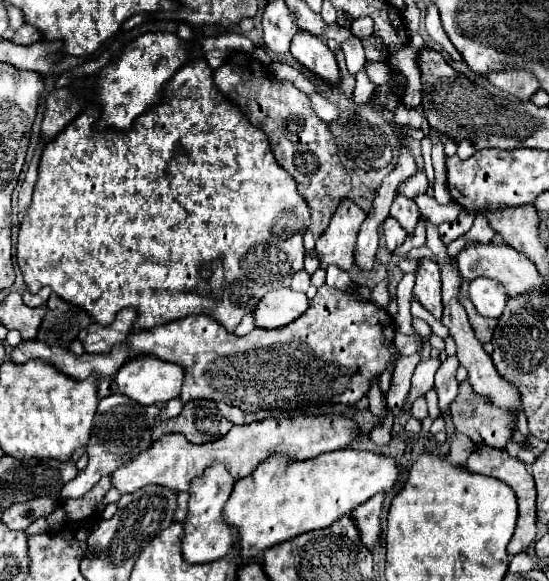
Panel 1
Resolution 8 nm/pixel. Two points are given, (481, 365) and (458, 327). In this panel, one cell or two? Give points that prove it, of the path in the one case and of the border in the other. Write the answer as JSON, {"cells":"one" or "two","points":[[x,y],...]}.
{"cells":"one","points":[[470,347]]}

